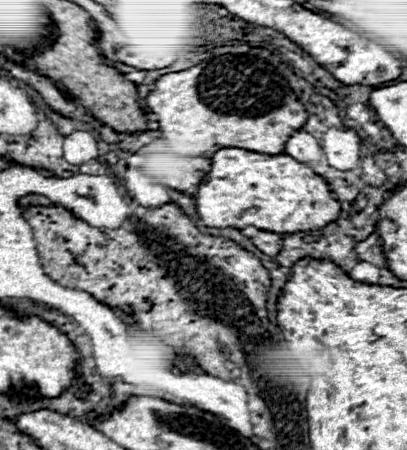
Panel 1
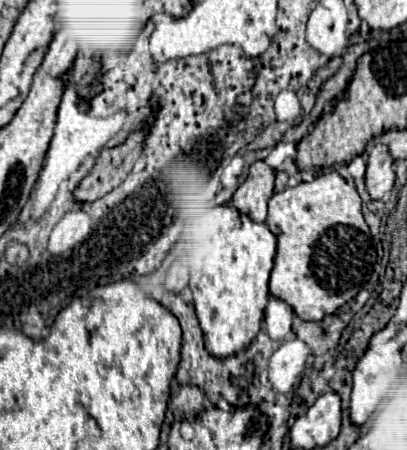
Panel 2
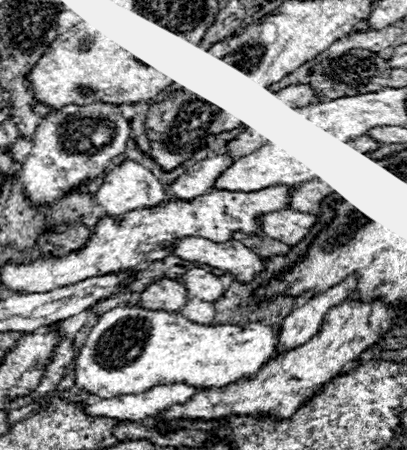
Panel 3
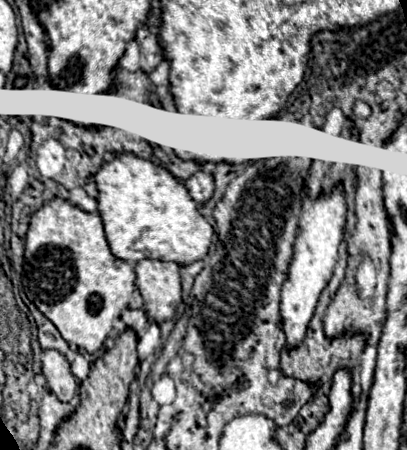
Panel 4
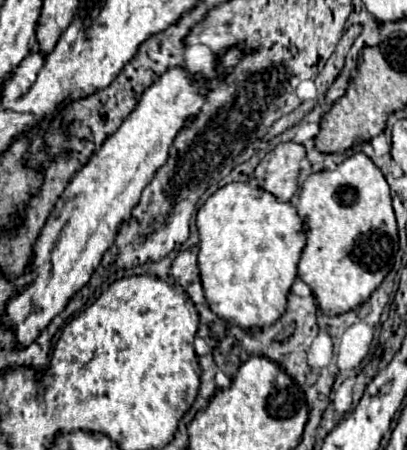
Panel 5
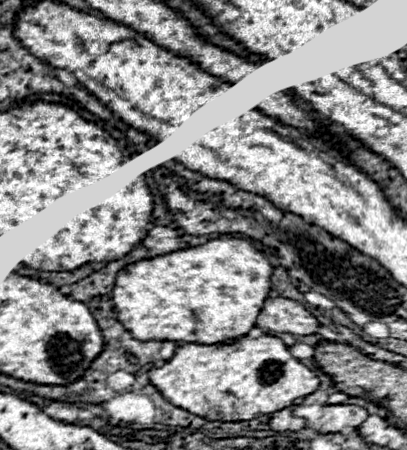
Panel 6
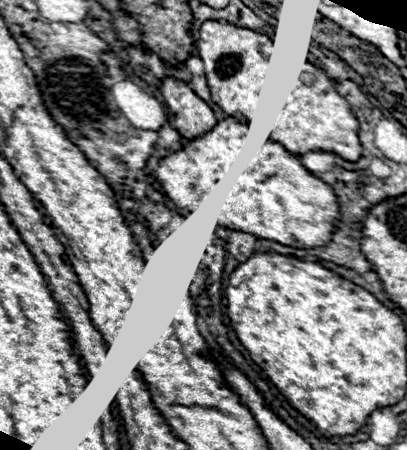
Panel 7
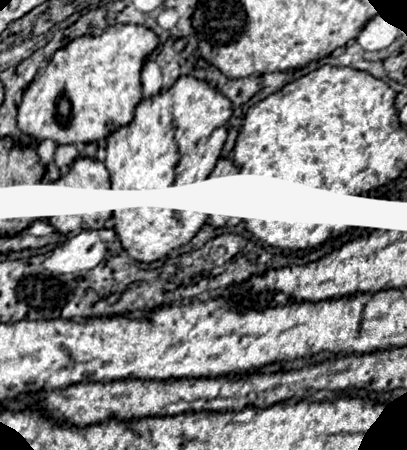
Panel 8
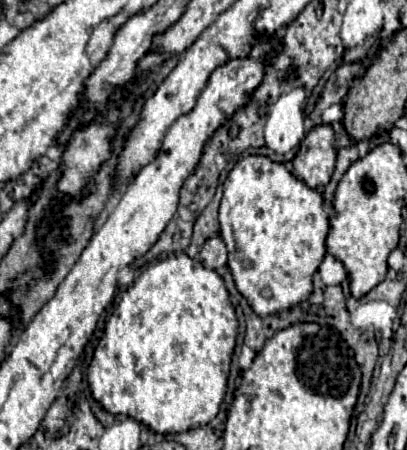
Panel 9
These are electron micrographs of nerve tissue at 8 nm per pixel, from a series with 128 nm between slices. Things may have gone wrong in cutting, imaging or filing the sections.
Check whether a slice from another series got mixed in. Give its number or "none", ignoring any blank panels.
3

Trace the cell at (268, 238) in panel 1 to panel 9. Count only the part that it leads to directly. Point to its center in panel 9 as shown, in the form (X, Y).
(214, 254)

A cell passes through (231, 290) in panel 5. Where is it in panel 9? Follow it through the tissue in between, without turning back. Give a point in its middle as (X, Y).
(275, 229)

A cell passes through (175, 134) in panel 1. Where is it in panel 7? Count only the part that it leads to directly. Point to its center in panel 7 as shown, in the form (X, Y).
(245, 74)

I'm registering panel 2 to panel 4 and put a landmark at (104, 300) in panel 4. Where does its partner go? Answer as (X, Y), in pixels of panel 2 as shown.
(315, 203)

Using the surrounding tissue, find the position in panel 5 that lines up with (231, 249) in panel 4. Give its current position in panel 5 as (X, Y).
(188, 198)

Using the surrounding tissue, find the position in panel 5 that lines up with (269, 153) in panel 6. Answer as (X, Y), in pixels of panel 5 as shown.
(139, 150)

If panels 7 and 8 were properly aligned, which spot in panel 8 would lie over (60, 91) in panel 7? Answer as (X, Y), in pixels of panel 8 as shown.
(50, 305)

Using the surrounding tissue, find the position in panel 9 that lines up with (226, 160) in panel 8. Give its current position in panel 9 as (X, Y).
(214, 273)

